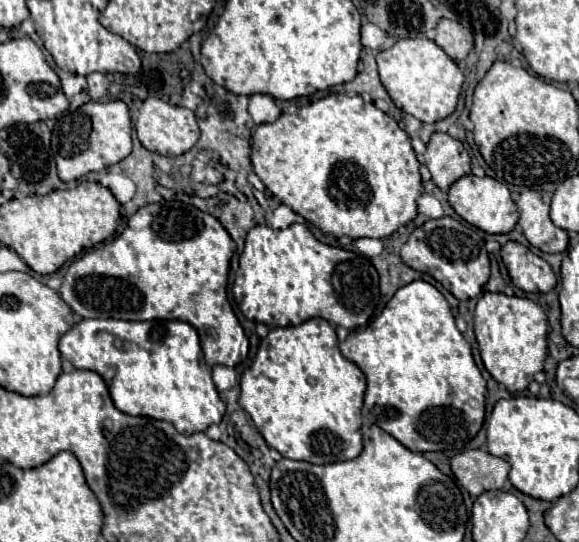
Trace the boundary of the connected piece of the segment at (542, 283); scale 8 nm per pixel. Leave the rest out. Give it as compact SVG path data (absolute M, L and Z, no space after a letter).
M508 242L500 250L502 262L508 268L508 274L524 292L550 292L556 286L556 276L546 260L530 252L518 242Z

